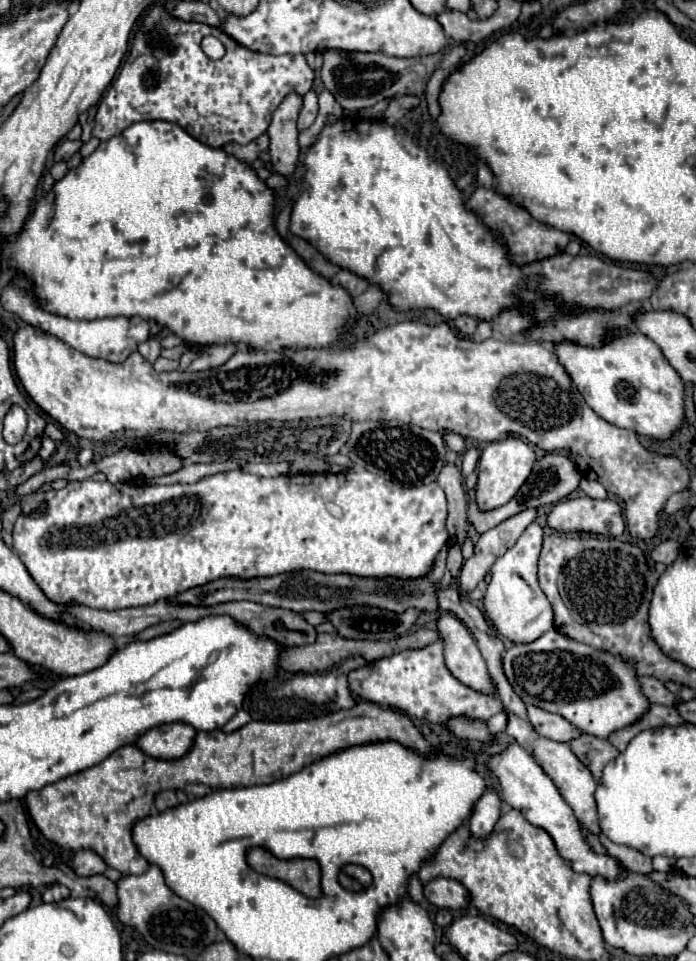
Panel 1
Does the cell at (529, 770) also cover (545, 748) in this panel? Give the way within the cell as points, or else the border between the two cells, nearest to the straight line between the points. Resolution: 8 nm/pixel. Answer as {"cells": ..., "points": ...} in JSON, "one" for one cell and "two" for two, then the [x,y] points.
{"cells":"two","points":[[516,742],[532,755],[532,758],[542,767],[542,770],[550,777],[554,784]]}

